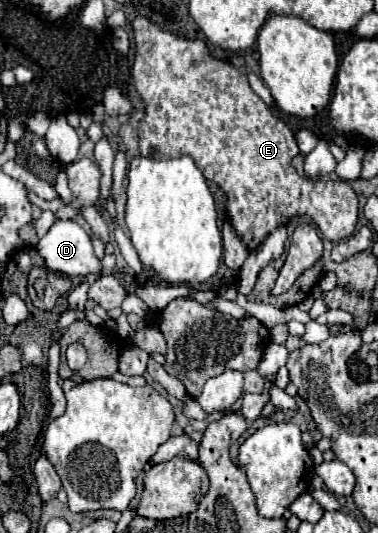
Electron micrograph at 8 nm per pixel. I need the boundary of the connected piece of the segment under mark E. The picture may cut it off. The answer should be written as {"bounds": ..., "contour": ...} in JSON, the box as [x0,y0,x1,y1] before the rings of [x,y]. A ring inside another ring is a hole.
{"bounds":[132,16,358,250],"contour":[[[142,16],[134,20],[134,40],[136,60],[132,66],[132,78],[146,106],[144,120],[140,124],[142,156],[158,160],[178,156],[194,158],[204,176],[226,192],[228,220],[236,228],[242,242],[250,246],[250,250],[254,250],[276,226],[286,224],[292,216],[298,214],[310,216],[318,224],[324,238],[332,242],[352,236],[358,220],[358,200],[354,190],[344,180],[324,182],[318,178],[300,176],[294,170],[291,161],[300,153],[294,134],[270,112],[262,98],[256,96],[244,74],[240,74],[232,64],[212,58],[204,42],[170,34]]]}

